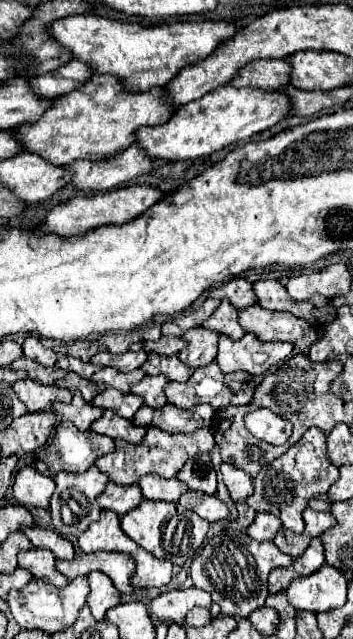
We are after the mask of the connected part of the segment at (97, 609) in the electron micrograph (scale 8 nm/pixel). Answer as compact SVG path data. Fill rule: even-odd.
M95 570L95 572L87 574L87 578L89 578L89 586L91 586L87 604L91 608L93 618L103 620L105 612L121 602L121 594L115 590L111 578L107 578L107 574L103 574L103 572Z

